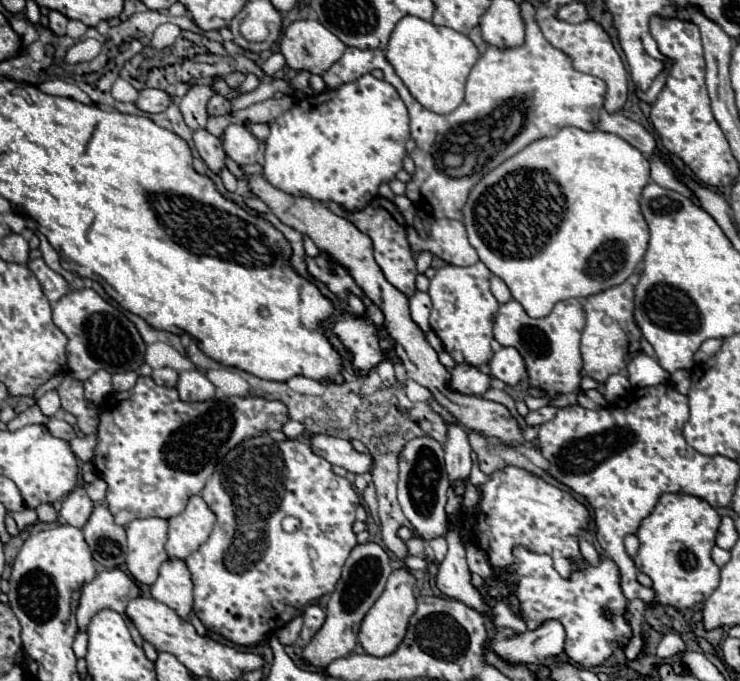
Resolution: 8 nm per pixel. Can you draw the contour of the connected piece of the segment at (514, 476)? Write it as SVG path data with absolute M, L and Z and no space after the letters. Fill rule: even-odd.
M502 468L482 488L480 508L476 512L476 546L490 556L494 568L512 564L512 548L522 544L532 552L542 552L554 558L560 576L568 578L572 572L572 560L580 560L578 536L588 522L588 510L572 498L570 492L558 490L552 484L536 478L522 468Z

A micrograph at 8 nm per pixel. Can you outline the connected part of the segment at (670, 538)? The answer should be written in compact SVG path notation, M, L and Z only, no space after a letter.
M688 494L660 496L650 516L640 522L636 532L640 548L634 556L636 568L648 574L654 582L652 588L656 606L686 610L704 602L716 590L720 584L720 568L712 562L710 550L714 546L718 526L720 516L708 502Z

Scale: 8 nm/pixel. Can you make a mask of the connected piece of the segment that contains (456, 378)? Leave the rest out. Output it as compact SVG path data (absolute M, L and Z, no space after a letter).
M458 364L450 370L450 380L446 386L460 394L482 396L490 388L490 380L492 378L488 374L482 374L478 368L468 364Z

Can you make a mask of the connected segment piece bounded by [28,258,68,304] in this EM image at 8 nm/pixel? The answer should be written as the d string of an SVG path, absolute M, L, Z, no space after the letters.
M42 258L30 260L30 262L28 262L28 268L30 268L30 270L34 272L34 276L38 278L38 282L40 282L46 298L50 300L50 304L54 304L56 300L60 300L60 298L68 292L66 280L64 280L60 274L56 274L54 270L50 270L50 268L44 264Z

